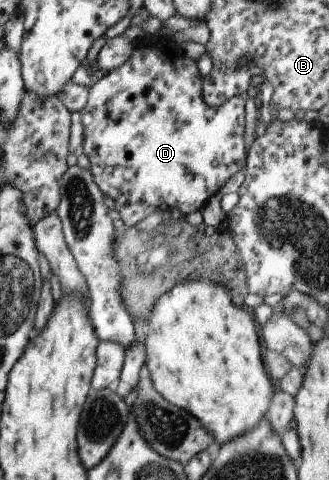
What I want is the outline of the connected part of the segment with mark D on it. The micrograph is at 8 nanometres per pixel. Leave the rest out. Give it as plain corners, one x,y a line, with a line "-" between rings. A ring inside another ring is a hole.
151,35
148,45
138,45
131,51
130,57
118,67
111,69
99,81
96,81
89,87
87,93
87,100
83,108
79,111
81,117
81,124
83,127
83,153
89,161
92,179
98,186
98,189
110,197
114,201
112,208
115,209
119,215
122,223
129,227
144,219
147,215
154,213
162,213
163,211
177,209
182,217
188,214
198,212
199,209
230,179
234,173
238,173
245,164
244,137
245,129
245,103
242,97
231,96
224,103
217,106
209,106
201,96
201,85
204,77
200,75
197,70
195,61
188,59
180,46
175,42
171,42
163,35

